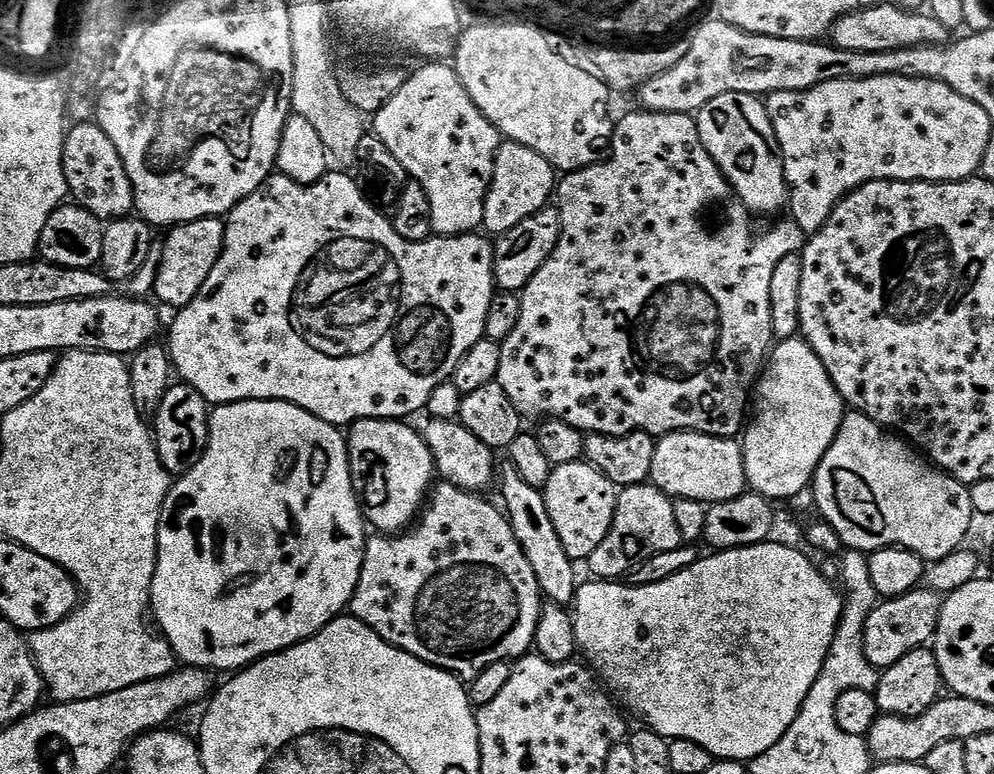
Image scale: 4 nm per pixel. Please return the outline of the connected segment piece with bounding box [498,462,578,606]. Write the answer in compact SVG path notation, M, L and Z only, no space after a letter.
M510 462L499 469L498 484L499 480L500 496L504 499L503 511L514 530L514 538L518 538L518 546L522 546L522 554L526 554L526 562L530 562L530 570L534 570L534 578L538 578L543 599L549 604L571 605L578 587L577 565L566 554L566 550L562 550L554 522L550 522L550 510L546 510L543 491L527 484Z

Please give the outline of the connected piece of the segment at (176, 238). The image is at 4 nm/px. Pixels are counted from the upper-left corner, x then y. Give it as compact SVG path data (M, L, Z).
M211 216L194 222L177 224L167 233L162 241L162 262L158 266L158 278L154 289L155 299L160 299L171 310L179 310L194 302L202 282L210 278L210 270L218 262L224 249L223 219Z

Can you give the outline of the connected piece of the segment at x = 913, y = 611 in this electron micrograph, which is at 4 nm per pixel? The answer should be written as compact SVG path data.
M917 586L905 596L885 599L877 603L876 609L866 618L864 645L870 666L878 670L892 668L898 658L906 658L910 650L925 647L935 637L940 621L941 593L933 592L927 586Z

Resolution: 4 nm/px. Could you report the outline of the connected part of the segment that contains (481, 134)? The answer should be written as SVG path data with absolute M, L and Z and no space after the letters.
M428 62L423 66L425 68L418 69L413 76L411 73L405 79L402 90L398 90L390 102L375 112L374 134L386 142L390 154L402 162L409 177L418 181L422 190L426 190L426 198L430 198L433 233L437 236L467 236L483 225L484 203L502 137L498 129L482 114L482 110L474 106L470 94L466 94L466 86L462 86L451 63Z

